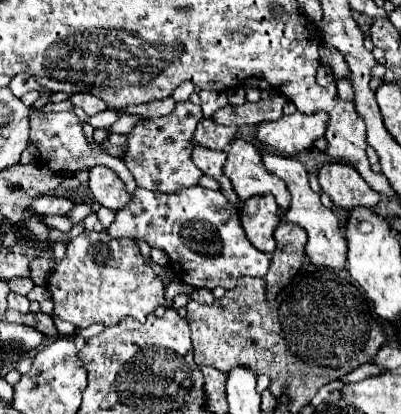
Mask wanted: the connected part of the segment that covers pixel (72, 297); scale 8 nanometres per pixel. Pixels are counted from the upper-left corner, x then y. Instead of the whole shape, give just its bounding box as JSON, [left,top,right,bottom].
[48,232,166,326]

